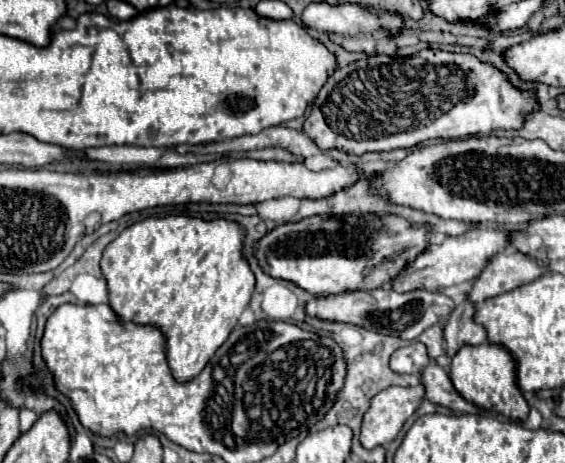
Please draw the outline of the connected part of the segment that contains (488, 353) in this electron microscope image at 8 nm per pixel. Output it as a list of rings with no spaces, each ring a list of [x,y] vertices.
[[[481,343],[481,345],[461,345],[451,359],[451,381],[465,399],[485,407],[485,411],[503,415],[511,421],[525,421],[529,405],[517,387],[517,367],[515,357],[505,345]]]

